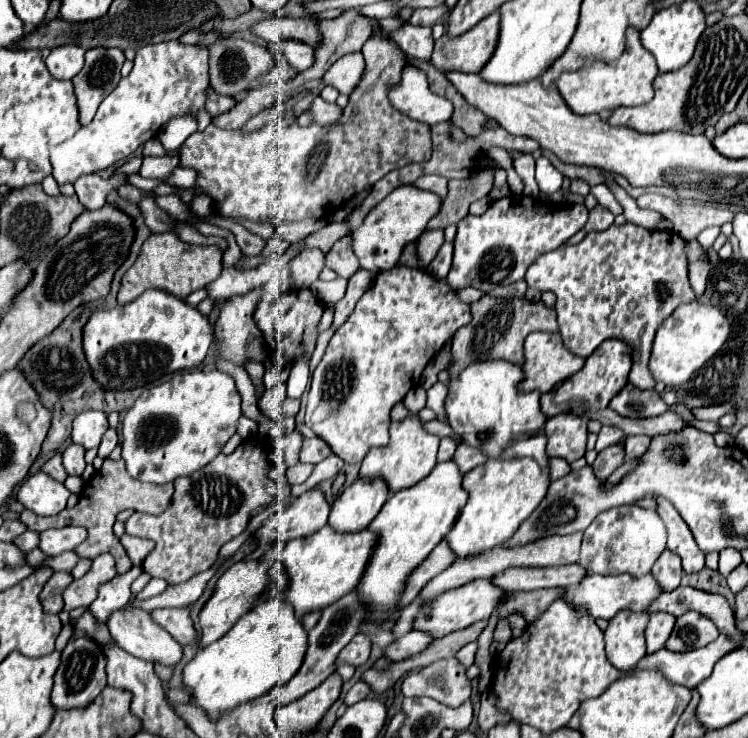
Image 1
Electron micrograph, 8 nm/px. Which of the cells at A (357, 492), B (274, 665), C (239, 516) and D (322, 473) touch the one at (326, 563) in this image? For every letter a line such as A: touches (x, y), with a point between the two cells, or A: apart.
A: touches (345, 531)
B: touches (291, 605)
C: apart
D: apart

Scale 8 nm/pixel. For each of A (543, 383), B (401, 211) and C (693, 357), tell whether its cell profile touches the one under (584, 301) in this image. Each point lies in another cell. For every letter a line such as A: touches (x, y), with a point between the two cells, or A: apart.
A: touches (568, 347)
B: apart
C: touches (655, 336)

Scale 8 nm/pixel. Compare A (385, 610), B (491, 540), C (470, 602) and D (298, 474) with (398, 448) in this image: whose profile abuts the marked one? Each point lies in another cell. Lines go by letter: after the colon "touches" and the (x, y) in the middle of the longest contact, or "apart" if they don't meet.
A: touches (415, 483)
B: apart
C: apart
D: apart

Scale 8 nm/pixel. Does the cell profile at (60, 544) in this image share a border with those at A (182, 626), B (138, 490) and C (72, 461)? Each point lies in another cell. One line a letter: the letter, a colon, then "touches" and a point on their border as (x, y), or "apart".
A: apart
B: touches (70, 525)
C: apart

